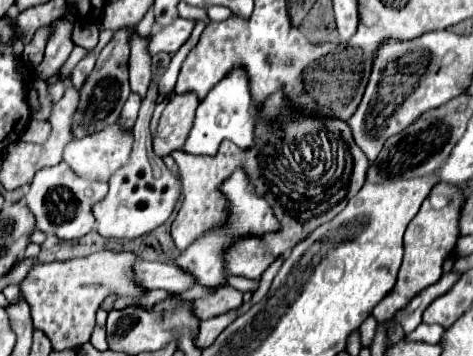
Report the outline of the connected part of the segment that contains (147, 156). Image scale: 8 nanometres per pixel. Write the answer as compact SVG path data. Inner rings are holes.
M157 53L151 59L151 69L153 69L153 81L147 89L145 99L141 101L141 109L133 127L133 135L135 135L135 147L133 147L133 155L131 161L127 163L127 167L121 167L119 171L113 173L113 177L109 179L109 193L105 195L103 201L95 203L95 219L97 219L97 231L103 237L115 237L115 239L135 239L141 237L149 231L153 231L155 227L159 227L161 223L165 223L169 219L169 215L175 209L175 203L181 195L181 179L179 175L175 175L173 171L167 169L167 165L163 163L163 159L159 155L155 155L153 147L151 147L151 133L149 133L149 121L153 115L153 109L157 105L157 79L167 71L171 61L171 55L167 53Z

